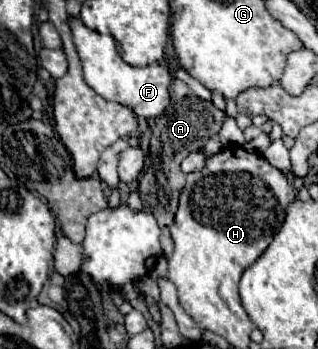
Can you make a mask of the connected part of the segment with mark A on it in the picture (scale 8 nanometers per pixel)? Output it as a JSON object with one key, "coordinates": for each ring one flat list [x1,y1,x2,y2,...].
{"coordinates":[[193,94,187,98,171,104,159,118,155,118,151,144,149,144,149,168,145,170,143,178,139,180,139,198,143,202,143,208,153,208,153,216,159,222,161,228,161,248,165,256,173,252,173,240,169,234,169,224,173,222,179,192,185,186,185,174,181,170,181,162,201,148,205,140,213,138,219,130,223,120,227,118,225,110,219,110,213,106,211,100,201,100]]}

